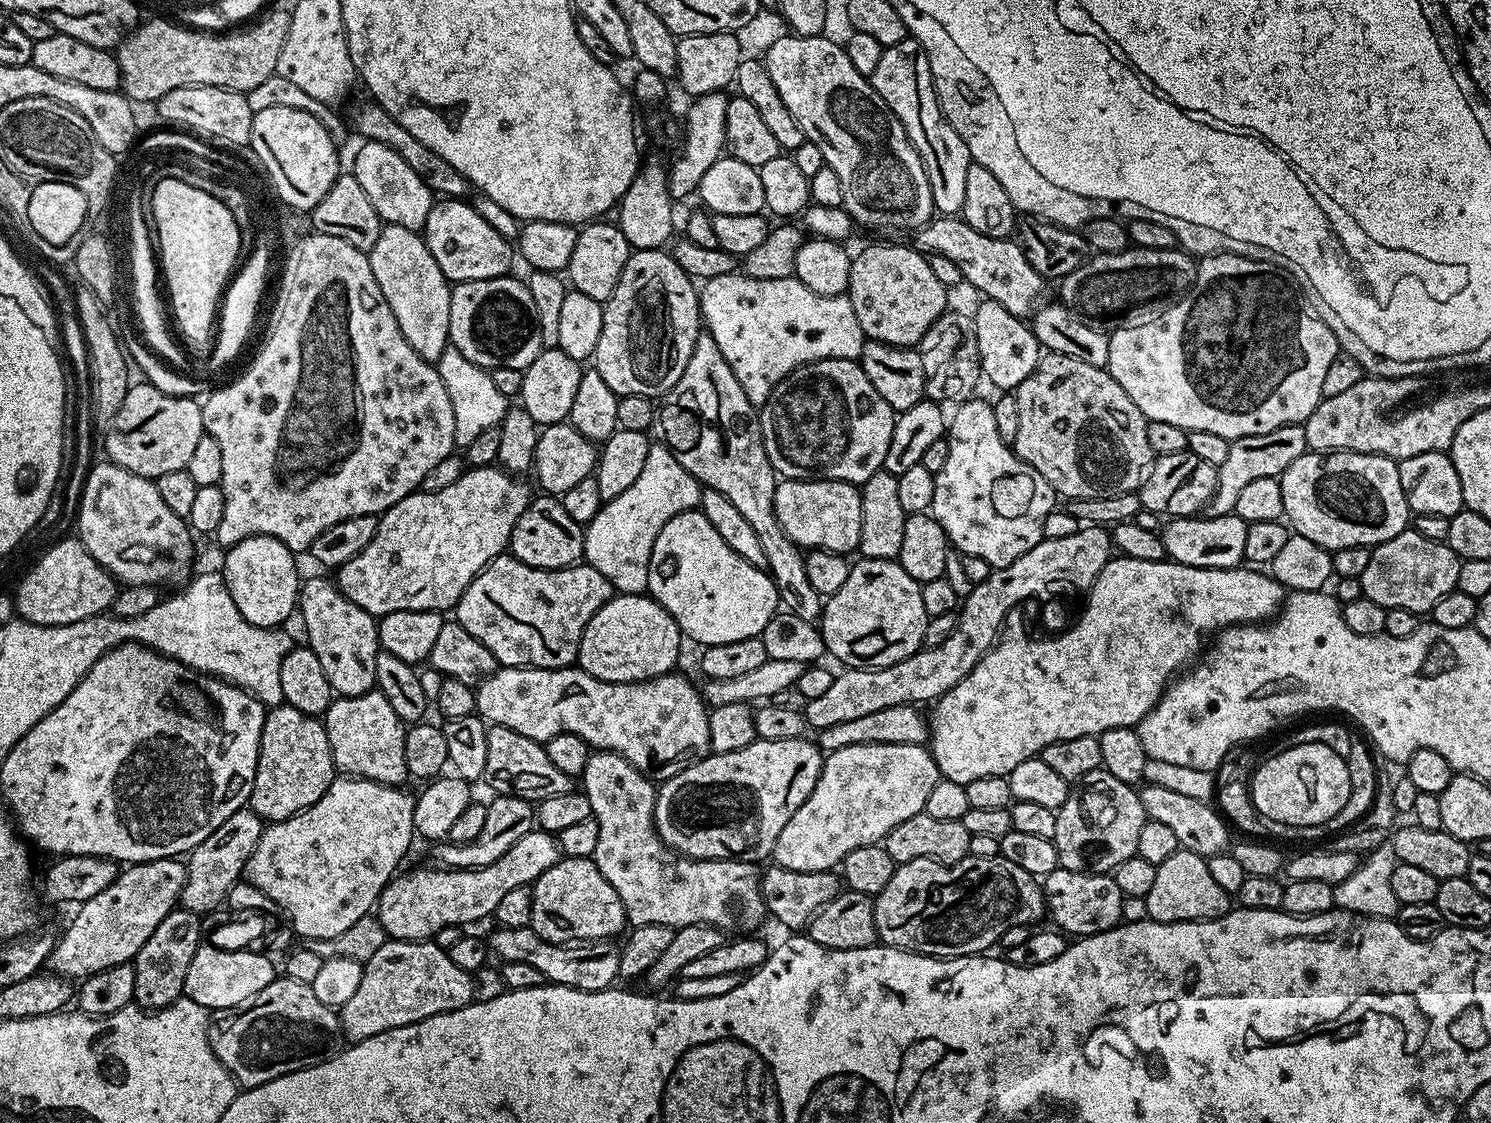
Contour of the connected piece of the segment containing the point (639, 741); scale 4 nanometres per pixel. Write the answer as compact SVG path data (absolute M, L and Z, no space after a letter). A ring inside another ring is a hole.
M507 666L497 667L496 673L487 676L484 681L475 689L476 693L476 712L481 720L489 725L497 728L509 728L518 734L522 734L531 740L539 740L547 742L550 738L554 738L558 734L578 734L578 738L582 738L596 750L605 752L617 752L622 758L626 758L626 762L630 762L653 782L663 782L668 780L674 774L678 774L684 768L695 764L697 760L704 759L710 752L710 722L708 721L708 713L710 711L699 687L696 688L684 676L676 676L677 674L669 674L667 676L658 676L654 680L639 680L636 684L608 684L605 680L599 680L591 676L589 672L583 672L579 666L569 666L567 668L510 668Z

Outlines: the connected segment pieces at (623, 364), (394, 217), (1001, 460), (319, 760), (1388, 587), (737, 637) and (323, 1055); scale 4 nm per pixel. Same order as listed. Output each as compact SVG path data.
M641 248L629 255L622 270L622 278L618 278L618 286L614 286L614 294L603 301L603 306L602 335L598 338L594 370L602 374L602 382L606 382L606 386L610 386L617 397L630 394L649 398L663 397L665 392L672 389L674 382L682 378L682 370L686 370L694 342L702 331L700 297L693 278L682 270L671 251Z
M364 140L361 145L352 160L350 172L358 178L362 190L366 190L366 198L370 198L374 210L378 210L381 221L384 224L406 226L410 231L419 233L432 209L434 193L390 146L377 140Z
M969 398L963 403L959 405L955 410L957 410L956 413L951 413L950 419L947 421L946 424L946 439L948 442L948 453L946 454L946 463L942 465L942 470L940 472L935 473L936 481L934 482L934 498L932 499L932 506L930 509L930 514L933 516L934 519L936 519L937 522L940 523L942 526L942 530L945 534L948 535L948 543L951 545L953 549L957 548L957 553L966 555L966 556L973 556L974 558L982 558L986 561L987 564L991 564L993 569L998 568L1005 568L1010 562L1014 562L1018 558L1022 558L1022 554L1026 554L1026 550L1034 550L1034 546L1038 546L1038 542L1042 539L1045 539L1043 534L1043 523L1046 521L1046 516L1051 514L1053 510L1057 507L1056 500L1058 501L1058 493L1052 489L1050 486L1050 482L1046 482L1046 478L1042 478L1042 474L1038 474L1038 470L1034 470L1032 467L1029 466L1029 464L1025 460L1020 460L1016 457L1015 451L1007 444L1006 442L1002 442L1002 438L998 434L998 426L994 422L994 410L992 409L992 404L989 403L989 401L984 400L976 400L977 398Z
M286 703L269 707L262 726L258 766L254 774L254 786L247 807L251 808L252 812L258 814L265 822L285 820L314 806L314 802L318 802L318 798L322 798L322 794L326 794L326 790L332 785L337 772L338 769L330 750L330 738L326 738L324 725L317 717L302 714L302 710L294 710L294 706Z
M1406 530L1386 542L1375 545L1370 563L1360 575L1363 596L1383 608L1401 608L1417 614L1431 613L1434 602L1456 591L1461 559L1447 542L1422 538L1415 530Z
M698 510L678 514L674 518L670 518L670 522L666 522L666 526L662 526L662 530L652 547L650 562L648 563L648 592L652 599L657 600L670 613L676 625L679 626L681 633L687 639L689 636L690 639L697 640L700 646L725 644L726 642L742 642L742 638L760 636L763 633L764 627L770 622L770 618L776 615L781 607L780 595L774 586L772 577L768 575L767 571L763 568L755 568L753 564L746 562L746 558L734 554L734 550L730 550L730 546L726 546L725 540L718 535L718 530L714 530L714 526L710 526L708 519Z
M281 975L272 980L270 986L258 990L254 998L246 998L239 1008L226 1008L217 1011L208 1021L208 1041L222 1066L232 1075L237 1085L245 1089L257 1088L282 1074L318 1066L334 1058L345 1047L344 1027L340 1025L340 1014L337 1009L317 999L311 984L294 982L290 977Z

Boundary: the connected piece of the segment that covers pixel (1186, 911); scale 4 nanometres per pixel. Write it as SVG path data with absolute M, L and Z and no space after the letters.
M1181 847L1174 854L1170 854L1166 862L1156 865L1154 886L1150 886L1150 894L1143 897L1148 919L1163 924L1213 920L1222 918L1230 911L1230 894L1222 890L1222 886L1218 886L1218 882L1210 875L1207 859Z

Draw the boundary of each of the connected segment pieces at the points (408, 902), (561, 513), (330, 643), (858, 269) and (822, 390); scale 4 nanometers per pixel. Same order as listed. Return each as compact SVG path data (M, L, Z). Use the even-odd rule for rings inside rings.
M527 832L498 862L481 868L416 868L393 876L374 909L374 916L393 940L431 941L446 926L469 926L495 913L498 901L518 886L531 886L561 859L557 837L550 832Z
M540 494L518 518L512 531L510 552L526 566L571 568L584 554L584 528L566 512L559 499Z
M312 576L303 581L298 601L298 616L304 619L304 632L308 635L307 647L318 654L318 662L322 662L322 671L330 682L333 693L337 697L358 696L376 688L376 653L381 651L380 629L377 617L371 616L362 606L354 606L342 595L331 579L324 576Z
M868 244L860 253L855 253L852 256L846 295L850 306L854 306L858 326L862 326L868 340L877 340L895 348L916 348L923 335L930 330L931 324L949 311L950 292L942 286L942 282L938 282L934 270L930 270L928 256L917 248L904 244Z
M819 360L794 370L786 378L782 378L782 382L778 382L776 390L770 394L770 398L766 398L758 415L762 442L766 446L766 458L770 458L774 470L781 477L789 480L841 480L857 486L863 486L873 474L883 469L886 450L890 450L890 438L894 434L897 418L897 413L892 411L886 398L882 398L882 394L878 394L878 390L874 390L874 386L870 386L870 378L866 378L862 366L855 360Z

